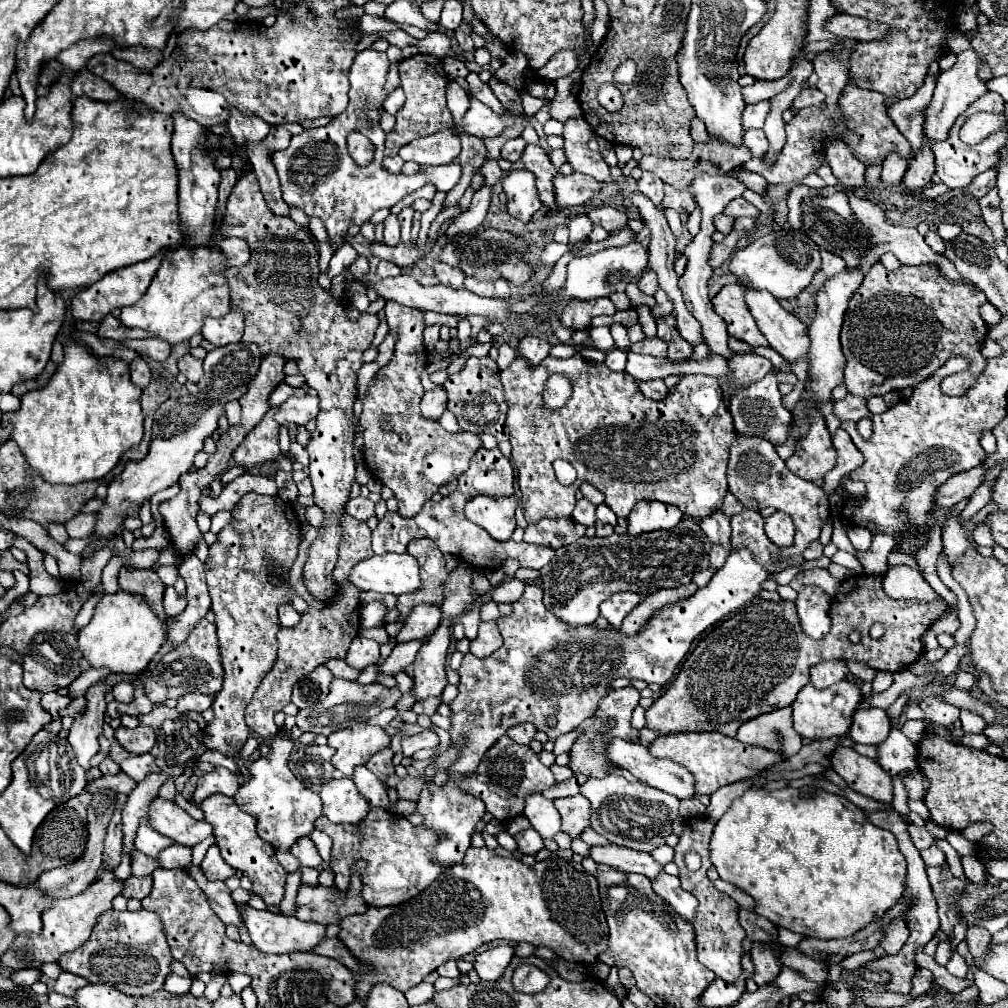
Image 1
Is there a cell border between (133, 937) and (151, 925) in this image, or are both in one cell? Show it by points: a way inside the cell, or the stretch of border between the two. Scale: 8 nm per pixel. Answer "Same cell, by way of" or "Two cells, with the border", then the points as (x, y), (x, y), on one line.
Same cell, by way of (143, 935)

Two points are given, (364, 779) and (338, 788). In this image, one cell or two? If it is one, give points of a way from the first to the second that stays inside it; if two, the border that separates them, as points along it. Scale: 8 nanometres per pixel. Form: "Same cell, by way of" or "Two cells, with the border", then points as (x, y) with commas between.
Two cells, with the border (352, 778), (352, 780), (355, 782), (355, 785), (357, 786), (357, 789), (359, 790), (359, 793), (363, 795), (363, 797), (368, 801), (370, 808)

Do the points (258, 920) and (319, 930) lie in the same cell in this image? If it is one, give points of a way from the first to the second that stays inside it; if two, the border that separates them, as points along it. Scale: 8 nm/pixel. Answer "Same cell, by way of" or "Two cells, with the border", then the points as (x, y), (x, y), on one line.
Same cell, by way of (288, 929)

